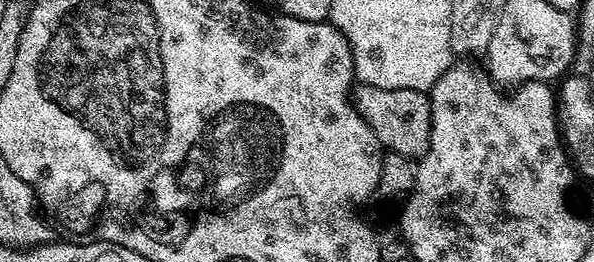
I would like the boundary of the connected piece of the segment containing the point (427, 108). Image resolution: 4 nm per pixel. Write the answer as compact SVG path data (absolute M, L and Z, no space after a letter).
M362 83L353 89L353 104L356 111L369 123L375 138L384 150L402 157L418 159L429 147L431 134L431 99L422 89L390 89L373 87Z

